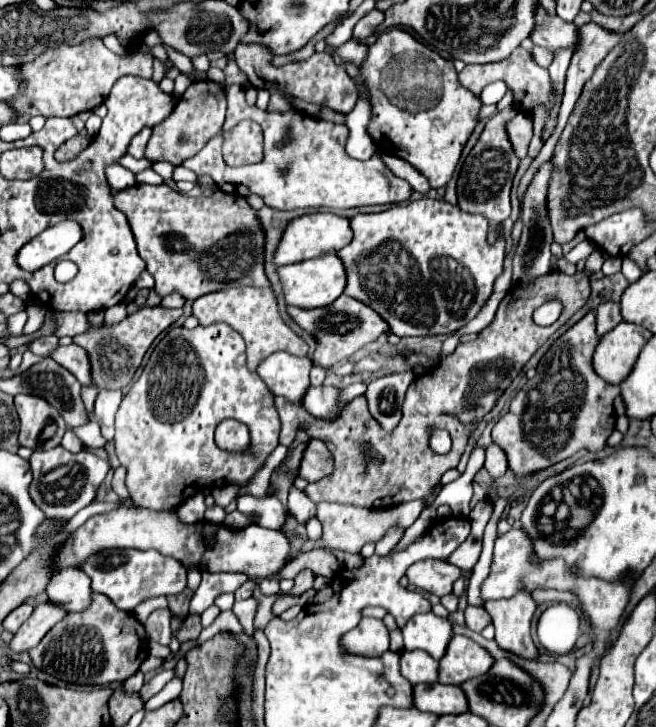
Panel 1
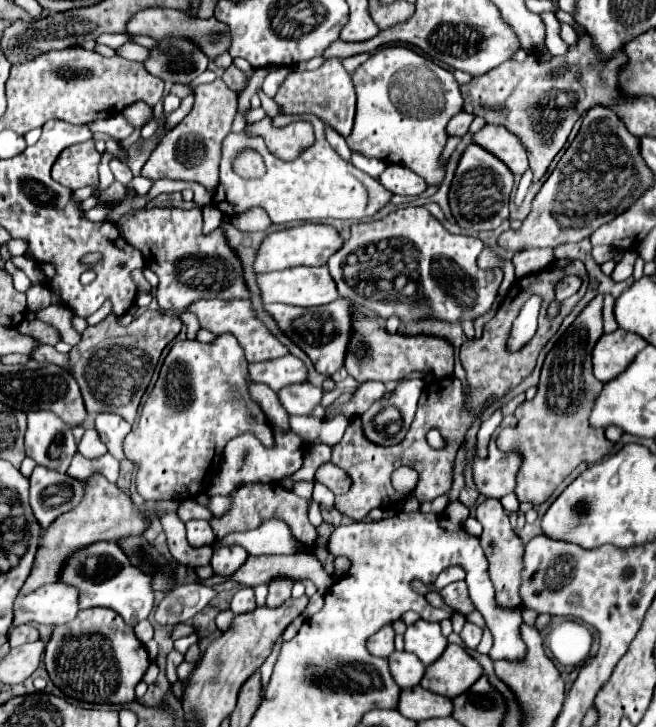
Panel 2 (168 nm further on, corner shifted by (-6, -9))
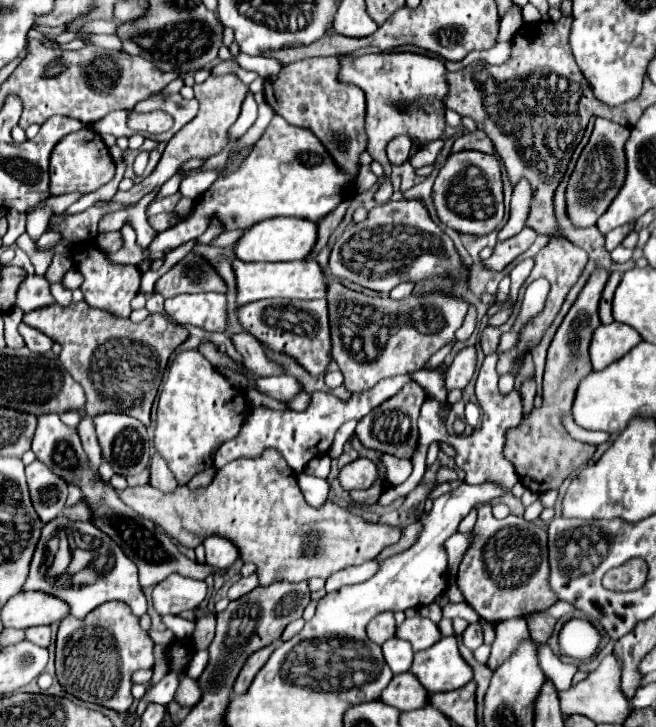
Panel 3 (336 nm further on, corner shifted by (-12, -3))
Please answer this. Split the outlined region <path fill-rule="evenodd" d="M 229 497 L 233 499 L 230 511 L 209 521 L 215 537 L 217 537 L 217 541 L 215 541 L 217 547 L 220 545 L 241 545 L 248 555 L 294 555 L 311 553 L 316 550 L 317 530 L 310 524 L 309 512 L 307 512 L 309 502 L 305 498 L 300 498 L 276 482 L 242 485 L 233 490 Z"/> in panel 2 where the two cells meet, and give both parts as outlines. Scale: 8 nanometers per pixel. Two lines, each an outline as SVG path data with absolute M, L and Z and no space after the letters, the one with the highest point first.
M258 482L242 485L233 490L229 497L233 499L230 511L227 514L221 515L221 517L214 517L209 521L215 537L223 538L223 536L228 534L257 528L262 520L274 517L284 520L291 529L293 536L311 547L313 551L316 550L317 530L310 524L309 512L307 512L309 502L305 498L300 498L294 492L288 491L285 487L280 486L280 483L276 482Z
M274 517L262 520L257 528L217 538L215 545L241 545L248 555L294 555L313 551L293 536L284 520Z

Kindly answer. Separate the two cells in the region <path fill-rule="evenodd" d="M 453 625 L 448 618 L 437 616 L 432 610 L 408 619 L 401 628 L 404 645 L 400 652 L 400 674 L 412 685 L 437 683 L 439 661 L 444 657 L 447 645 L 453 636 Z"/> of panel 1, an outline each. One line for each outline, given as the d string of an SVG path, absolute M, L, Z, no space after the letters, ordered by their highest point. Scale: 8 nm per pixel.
M432 610L429 613L414 615L401 628L404 638L403 650L425 651L439 662L453 636L452 628L448 618L437 616Z
M421 650L400 652L400 674L412 685L437 683L439 662Z

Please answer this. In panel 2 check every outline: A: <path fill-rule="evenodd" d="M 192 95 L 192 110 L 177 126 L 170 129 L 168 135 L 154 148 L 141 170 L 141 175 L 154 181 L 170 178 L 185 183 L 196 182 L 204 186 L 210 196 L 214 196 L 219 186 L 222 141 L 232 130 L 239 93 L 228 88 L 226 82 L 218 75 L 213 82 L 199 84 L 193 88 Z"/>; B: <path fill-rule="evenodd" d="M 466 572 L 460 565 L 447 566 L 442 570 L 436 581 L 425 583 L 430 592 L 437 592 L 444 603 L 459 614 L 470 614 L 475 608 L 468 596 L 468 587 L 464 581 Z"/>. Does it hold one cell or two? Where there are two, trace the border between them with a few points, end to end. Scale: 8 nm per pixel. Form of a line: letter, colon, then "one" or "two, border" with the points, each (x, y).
A: one
B: two, border (463, 581), (452, 581), (440, 588), (431, 582)

